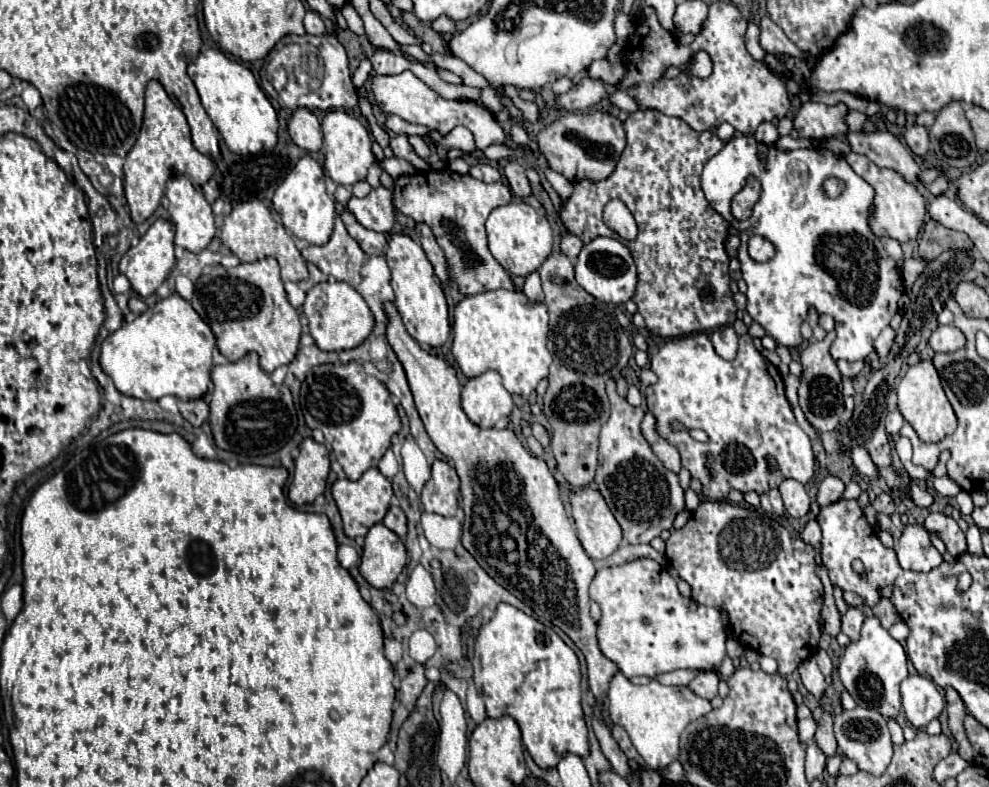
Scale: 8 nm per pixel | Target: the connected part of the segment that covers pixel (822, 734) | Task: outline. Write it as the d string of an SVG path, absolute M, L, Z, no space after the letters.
M823 712L813 740L815 740L815 744L823 750L825 756L833 756L833 754L835 754L837 742L835 742L835 736L833 736L833 716L831 716L831 714Z

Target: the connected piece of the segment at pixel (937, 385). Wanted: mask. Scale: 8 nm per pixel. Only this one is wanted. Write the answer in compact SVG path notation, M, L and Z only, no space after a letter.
M921 360L917 366L911 366L907 370L907 374L901 378L901 382L897 386L897 408L903 414L903 418L913 426L917 436L927 444L941 442L943 438L947 438L955 432L957 418L943 392L941 378L931 360Z

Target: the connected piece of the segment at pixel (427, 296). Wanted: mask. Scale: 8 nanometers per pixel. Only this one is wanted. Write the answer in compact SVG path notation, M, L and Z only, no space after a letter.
M393 234L389 240L389 250L385 258L391 268L391 286L395 292L395 306L403 318L405 330L419 344L443 346L451 334L451 318L449 318L449 308L447 308L441 282L437 280L433 266L425 256L425 250L417 242L413 242L407 234Z

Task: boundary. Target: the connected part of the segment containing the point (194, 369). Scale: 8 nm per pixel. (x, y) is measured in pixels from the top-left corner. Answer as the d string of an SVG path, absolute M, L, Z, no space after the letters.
M175 292L139 314L133 322L125 322L117 332L109 334L101 344L99 362L105 374L113 378L115 388L125 396L141 400L159 400L165 394L181 400L201 398L211 388L211 352L215 342L209 324L205 324L193 306Z

